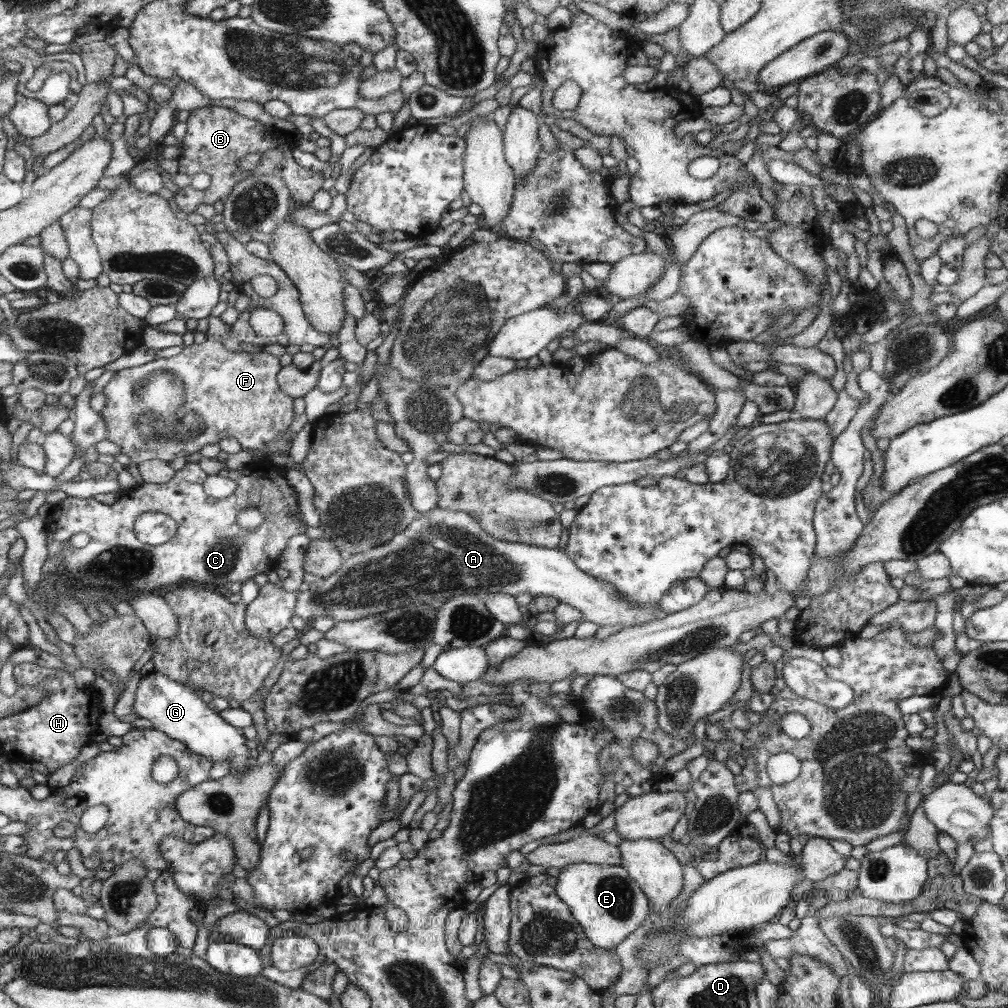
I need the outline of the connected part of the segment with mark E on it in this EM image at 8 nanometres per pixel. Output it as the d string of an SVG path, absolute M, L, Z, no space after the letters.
M587 862L569 864L556 876L556 894L569 907L590 942L604 949L616 948L639 927L650 914L646 892L621 865L606 866Z

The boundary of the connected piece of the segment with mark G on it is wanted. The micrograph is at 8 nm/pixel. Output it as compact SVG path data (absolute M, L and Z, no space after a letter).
M152 671L141 677L134 692L132 714L152 722L152 729L160 730L185 743L196 754L212 758L215 763L228 759L232 762L230 774L239 774L251 766L252 758L244 738L238 734L238 728L232 726L210 704L204 702L201 692L196 693L190 687L179 683L168 675Z

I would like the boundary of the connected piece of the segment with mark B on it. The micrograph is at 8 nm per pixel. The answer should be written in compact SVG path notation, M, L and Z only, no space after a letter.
M208 105L190 111L186 120L187 131L181 145L182 155L177 158L178 172L180 174L200 174L206 172L210 175L211 183L206 190L197 190L193 186L180 188L174 197L174 204L178 210L196 212L200 204L213 205L232 193L239 181L249 177L250 173L244 172L238 165L246 156L261 155L259 164L254 167L253 172L268 173L282 177L286 186L290 189L292 205L304 207L310 204L315 194L322 189L324 175L308 169L294 160L292 151L296 148L296 138L292 133L280 132L264 123L256 122L256 119L241 115L239 111L230 107Z

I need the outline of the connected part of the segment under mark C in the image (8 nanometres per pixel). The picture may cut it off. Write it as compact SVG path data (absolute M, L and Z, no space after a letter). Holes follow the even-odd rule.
M268 458L252 461L244 467L243 470L231 470L228 468L222 469L218 472L218 476L224 476L224 478L230 478L230 480L234 480L236 482L235 492L228 496L228 498L224 498L223 500L214 499L212 497L208 497L203 490L203 482L207 474L205 474L204 470L200 467L199 463L189 462L186 463L185 466L177 470L175 475L172 477L172 480L166 482L165 484L153 484L153 483L143 483L136 488L132 488L129 491L126 491L122 494L117 502L114 502L111 506L108 504L102 504L102 502L98 502L94 498L79 498L67 496L65 500L62 500L58 505L53 506L51 513L47 516L46 529L47 529L47 546L48 546L48 557L46 563L43 565L43 577L52 576L52 574L60 574L60 576L64 576L64 580L68 580L68 584L70 584L70 589L73 587L76 589L84 588L92 588L94 592L98 592L99 595L105 595L108 598L109 603L114 606L113 600L122 600L129 601L136 595L136 593L144 593L144 592L154 592L154 588L160 588L160 586L166 586L166 584L180 584L180 582L194 582L194 584L208 584L206 588L210 589L210 584L212 586L224 586L224 584L228 584L228 582L246 582L248 578L253 578L256 574L267 573L270 569L276 569L279 567L279 557L280 554L287 547L288 541L290 541L293 537L296 537L300 534L305 534L307 525L302 520L293 520L295 515L298 515L301 511L299 510L299 497L296 493L296 490L288 484L286 478L284 478L284 468L273 464ZM246 508L258 508L262 515L264 516L264 521L260 526L254 528L253 530L245 530L241 528L237 524L237 517L240 512L243 512ZM156 512L163 513L167 516L170 516L179 526L178 533L171 539L171 541L165 542L164 545L161 546L149 546L143 545L141 543L136 542L136 537L134 535L134 525L140 515L144 515L145 513ZM80 532L84 532L88 534L90 537L90 543L86 544L84 548L74 548L68 543L69 539L72 536L76 536L76 534L80 534Z

